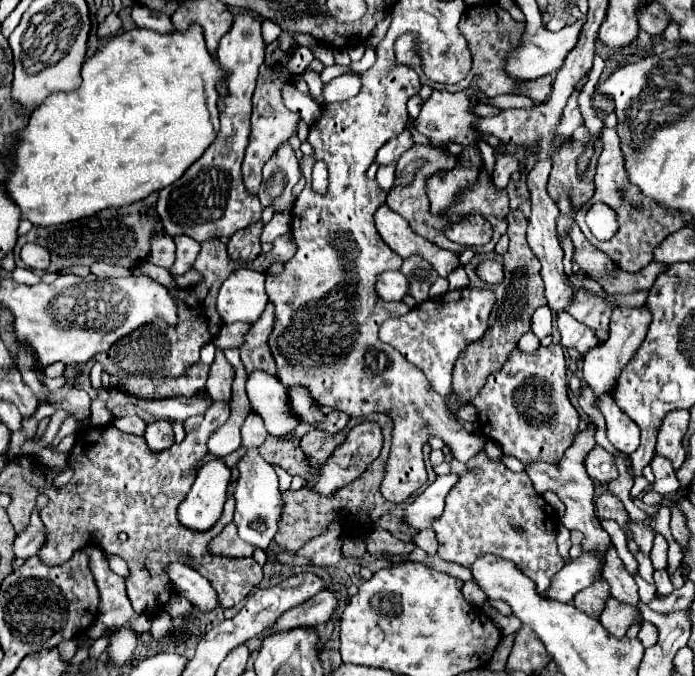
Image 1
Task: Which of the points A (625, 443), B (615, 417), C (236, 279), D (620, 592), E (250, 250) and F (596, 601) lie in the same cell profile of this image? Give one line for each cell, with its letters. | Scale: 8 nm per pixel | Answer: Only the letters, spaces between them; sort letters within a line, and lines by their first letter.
A B
C
D
E
F

